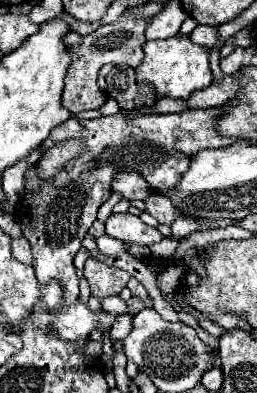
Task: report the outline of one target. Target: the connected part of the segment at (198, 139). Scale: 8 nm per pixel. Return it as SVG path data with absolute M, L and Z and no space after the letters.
M194 108L178 114L138 114L134 118L132 114L118 112L114 116L94 120L70 118L58 128L54 128L42 144L40 158L50 148L74 138L84 140L84 148L70 164L66 164L66 168L62 168L62 172L58 172L58 176L50 180L42 180L38 176L38 162L30 164L24 174L26 184L16 208L16 218L20 220L22 234L32 246L36 278L42 284L50 280L60 282L64 288L66 304L72 304L78 298L78 276L72 260L82 246L90 224L96 220L100 204L110 198L110 184L114 180L114 174L120 172L118 160L122 162L122 170L142 174L158 168L158 162L162 162L166 156L172 156L174 152L194 156L194 152L204 148L230 146L236 142L236 138L218 136L218 132L214 130L214 122L220 112L220 108Z

